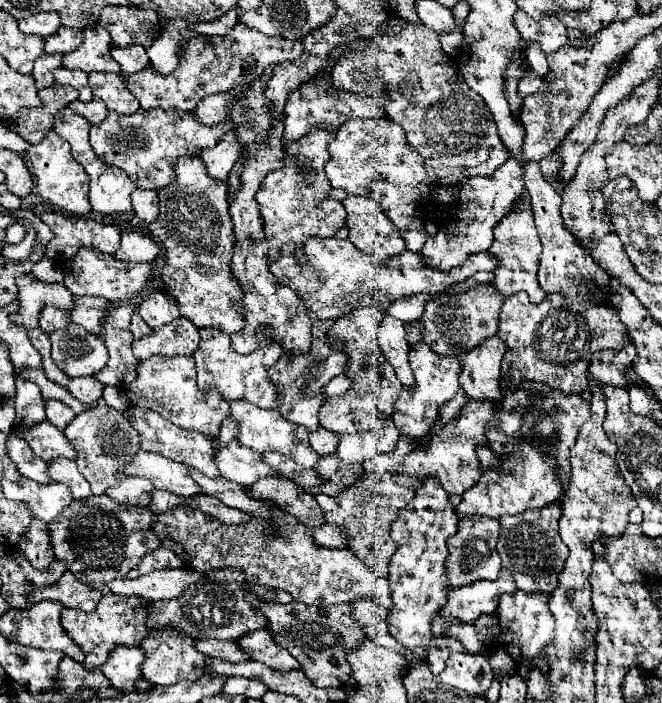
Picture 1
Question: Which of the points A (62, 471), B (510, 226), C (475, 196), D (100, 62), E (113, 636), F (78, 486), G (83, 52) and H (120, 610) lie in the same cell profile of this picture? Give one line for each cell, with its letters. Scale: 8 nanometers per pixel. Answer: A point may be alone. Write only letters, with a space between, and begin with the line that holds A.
A F
B
C
D G
E H

